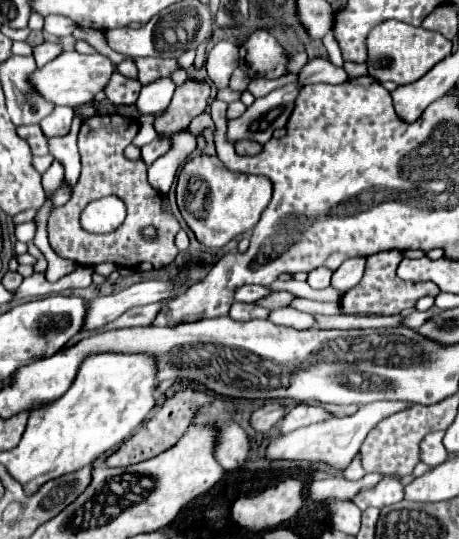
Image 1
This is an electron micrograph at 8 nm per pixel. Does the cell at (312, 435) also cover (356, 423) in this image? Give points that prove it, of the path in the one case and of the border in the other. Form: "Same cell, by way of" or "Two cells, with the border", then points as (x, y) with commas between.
Same cell, by way of (334, 429)

